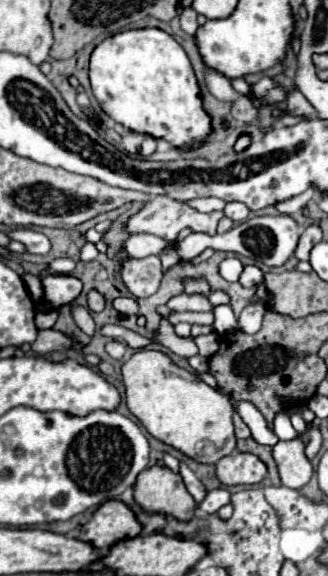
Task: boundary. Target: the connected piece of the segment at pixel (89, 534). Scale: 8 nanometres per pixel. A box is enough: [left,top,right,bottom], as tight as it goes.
[78,500,142,554]

